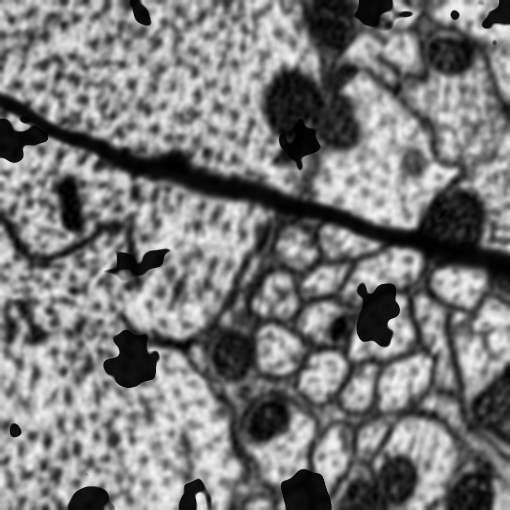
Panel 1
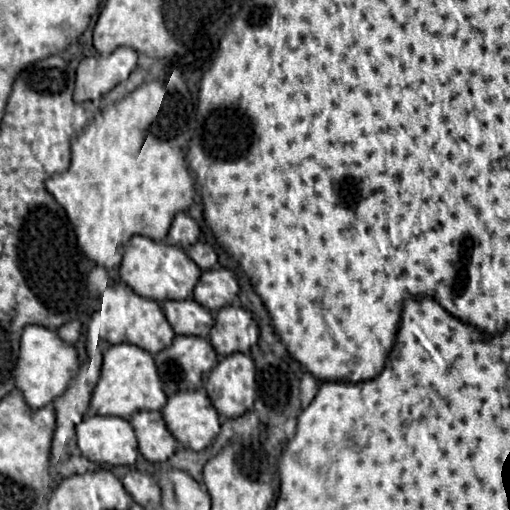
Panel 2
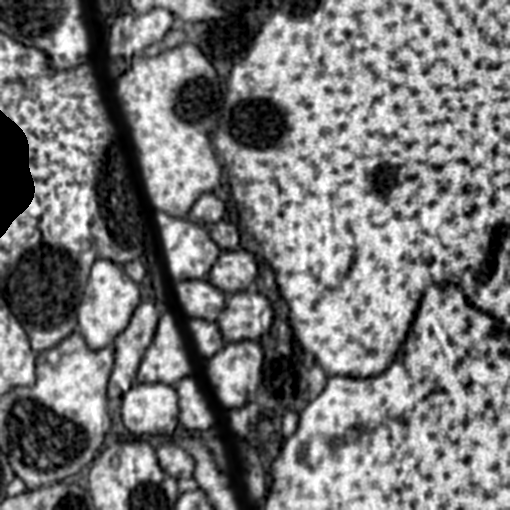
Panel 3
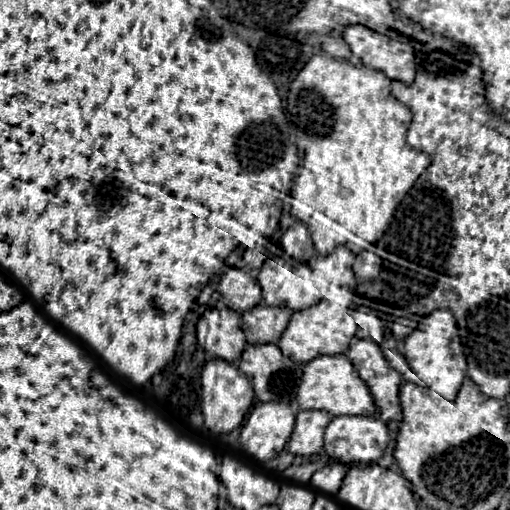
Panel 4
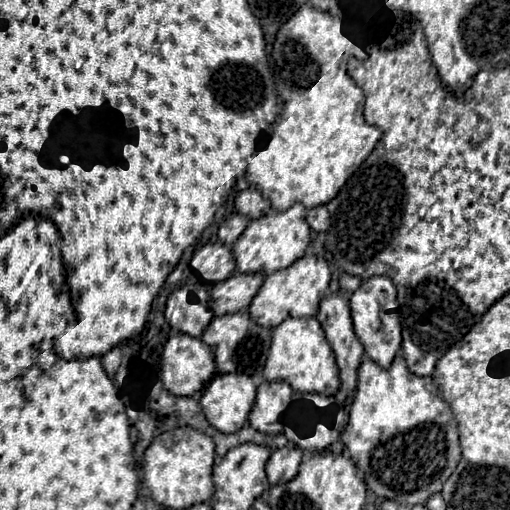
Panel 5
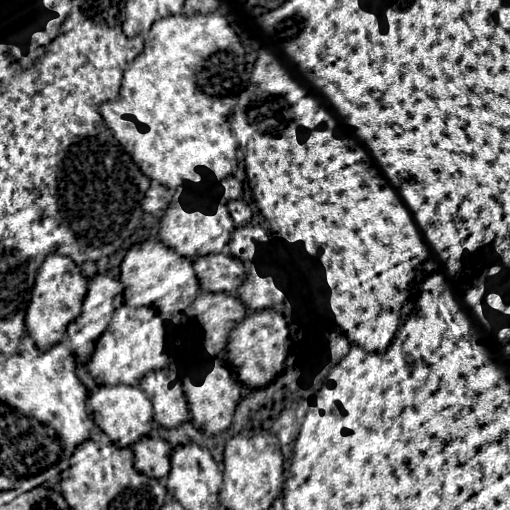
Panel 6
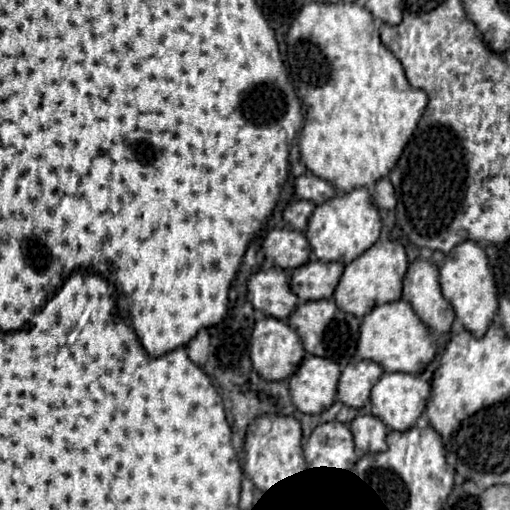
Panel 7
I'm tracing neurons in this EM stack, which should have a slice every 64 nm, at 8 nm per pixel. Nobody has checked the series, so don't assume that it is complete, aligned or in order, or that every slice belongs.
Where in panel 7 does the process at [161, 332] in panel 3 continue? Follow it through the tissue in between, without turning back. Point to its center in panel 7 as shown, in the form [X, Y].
[391, 333]

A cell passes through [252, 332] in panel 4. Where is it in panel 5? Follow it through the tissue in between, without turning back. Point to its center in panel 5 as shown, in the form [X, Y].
[236, 293]

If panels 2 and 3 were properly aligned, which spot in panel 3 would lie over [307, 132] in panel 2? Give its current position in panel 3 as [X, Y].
[344, 123]

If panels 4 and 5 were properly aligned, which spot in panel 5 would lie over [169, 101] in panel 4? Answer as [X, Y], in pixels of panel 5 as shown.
[149, 19]

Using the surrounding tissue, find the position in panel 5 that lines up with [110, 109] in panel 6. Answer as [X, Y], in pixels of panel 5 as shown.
[370, 134]

